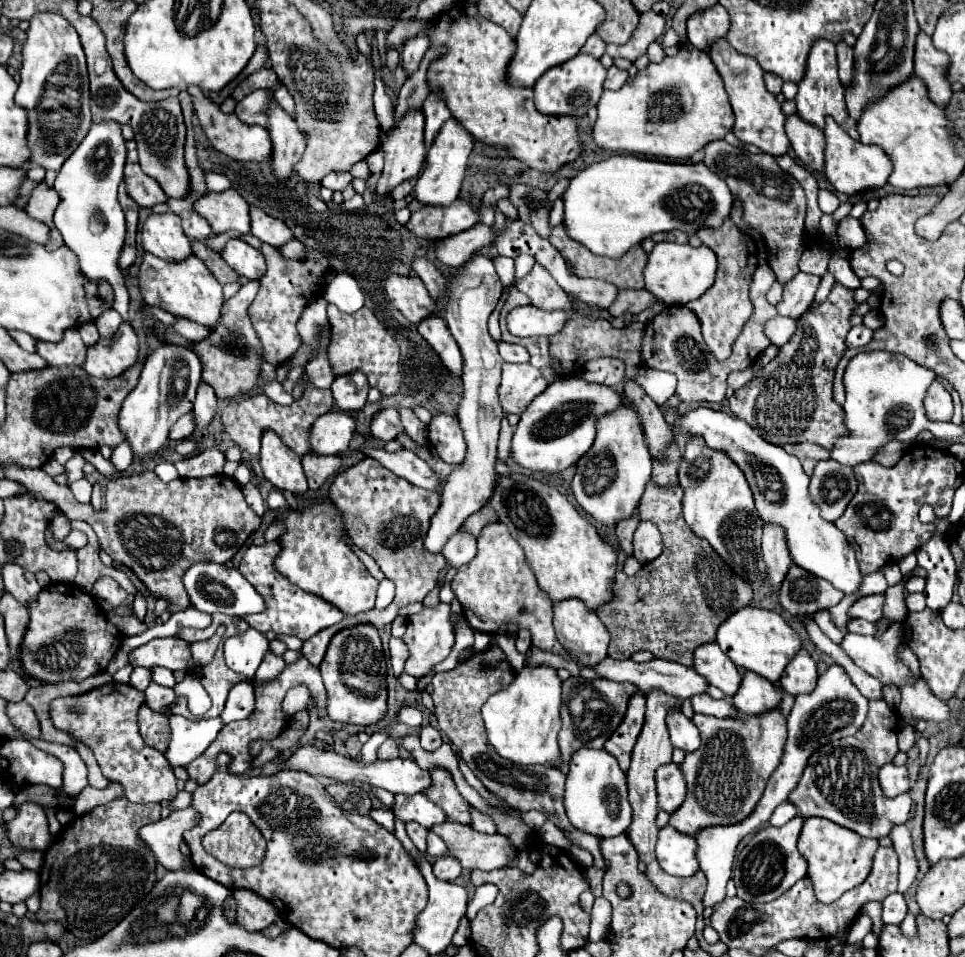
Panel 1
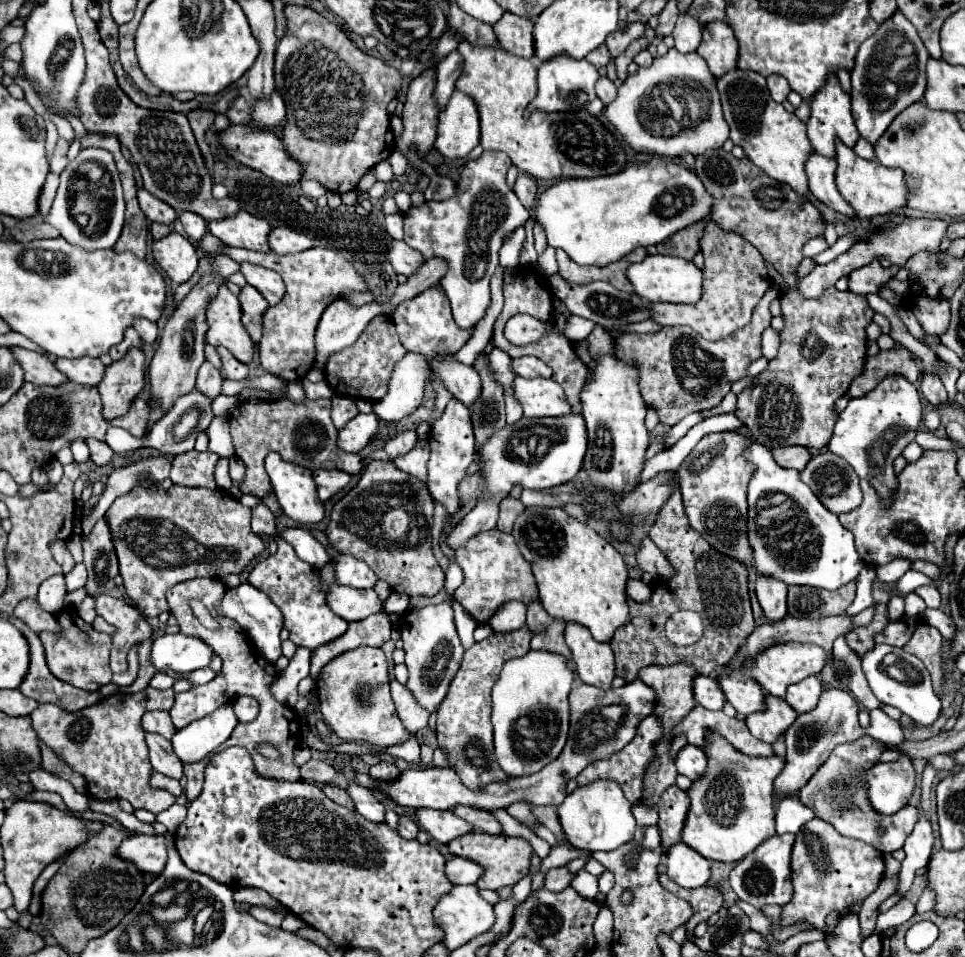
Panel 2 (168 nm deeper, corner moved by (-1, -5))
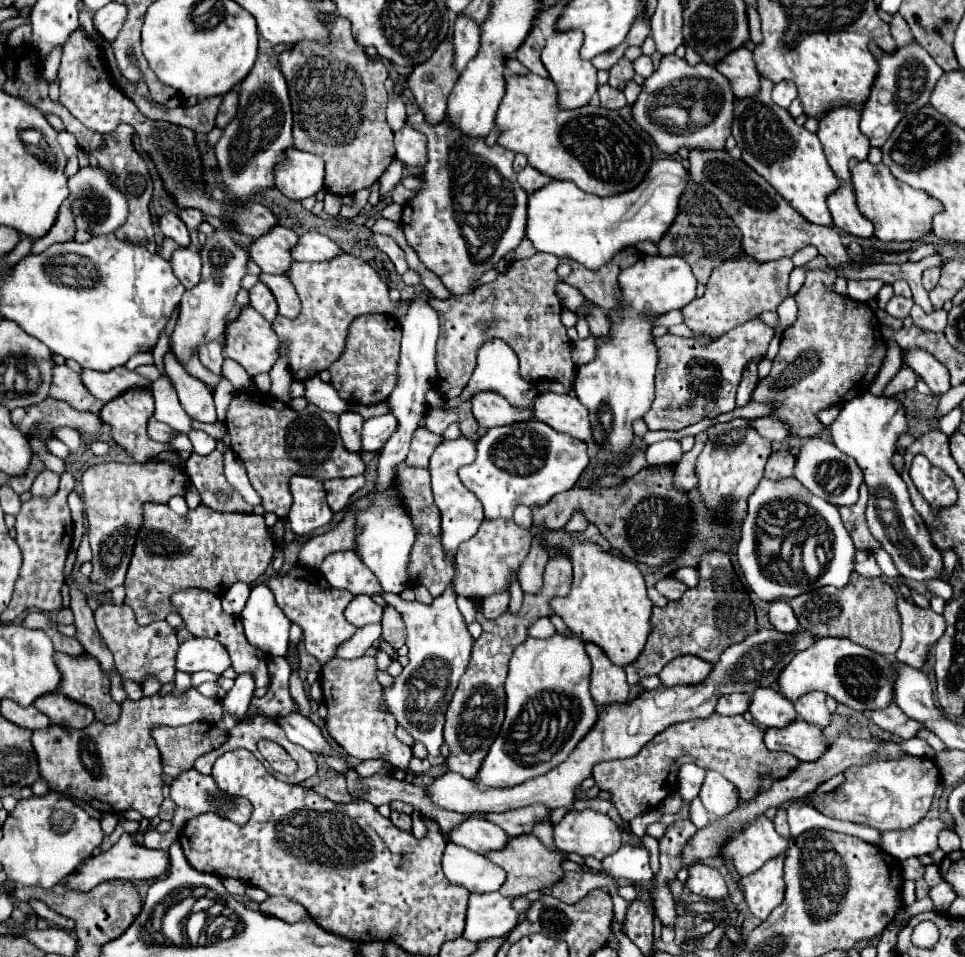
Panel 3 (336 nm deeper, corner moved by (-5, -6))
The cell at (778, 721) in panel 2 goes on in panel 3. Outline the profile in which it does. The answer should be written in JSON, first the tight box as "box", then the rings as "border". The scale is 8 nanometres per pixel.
{"box":[765,719,829,761],"border":[[[801,719],[783,729],[765,729],[765,745],[773,751],[787,751],[795,755],[799,761],[815,761],[829,747],[823,739],[821,729],[803,723]]]}

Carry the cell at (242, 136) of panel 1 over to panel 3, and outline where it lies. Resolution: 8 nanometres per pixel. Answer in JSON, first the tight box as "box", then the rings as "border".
{"box":[275,147,325,199],"border":[[[291,147],[285,151],[283,159],[275,163],[275,187],[289,199],[305,199],[323,189],[323,171],[325,171],[323,159]]]}

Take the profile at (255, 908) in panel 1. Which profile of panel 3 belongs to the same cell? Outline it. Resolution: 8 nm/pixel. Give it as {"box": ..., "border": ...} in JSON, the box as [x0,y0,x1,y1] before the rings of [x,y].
{"box":[259,897,309,923],"border":[[[269,897],[263,905],[259,905],[259,909],[263,913],[273,915],[273,917],[279,917],[279,919],[283,919],[287,923],[295,923],[299,919],[309,917],[307,911],[299,903],[295,903],[295,901],[287,899],[287,897]]]}

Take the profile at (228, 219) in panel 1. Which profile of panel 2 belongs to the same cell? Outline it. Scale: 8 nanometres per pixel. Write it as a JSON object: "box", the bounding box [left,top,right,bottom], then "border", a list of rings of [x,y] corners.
{"box":[209,212,271,252],"border":[[[239,212],[237,218],[223,218],[223,222],[209,222],[209,232],[227,246],[247,248],[255,252],[271,252],[267,236],[271,232],[269,222],[255,218],[247,212]]]}

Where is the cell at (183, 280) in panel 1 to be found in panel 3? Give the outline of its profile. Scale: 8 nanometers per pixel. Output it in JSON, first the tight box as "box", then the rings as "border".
{"box":[223,307,279,377],"border":[[[243,307],[239,311],[239,319],[235,323],[229,323],[223,333],[223,353],[229,359],[235,359],[251,377],[257,373],[267,373],[273,363],[277,361],[277,349],[279,349],[279,337],[271,329],[271,323],[267,323],[253,307]]]}

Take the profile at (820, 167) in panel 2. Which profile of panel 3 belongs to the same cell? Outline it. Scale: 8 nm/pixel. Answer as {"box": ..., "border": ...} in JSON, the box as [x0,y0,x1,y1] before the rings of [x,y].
{"box":[827,179,873,237],"border":[[[839,179],[839,191],[833,191],[827,197],[827,207],[833,215],[833,223],[855,237],[871,237],[873,235],[873,223],[863,217],[855,205],[855,195],[851,187]]]}

